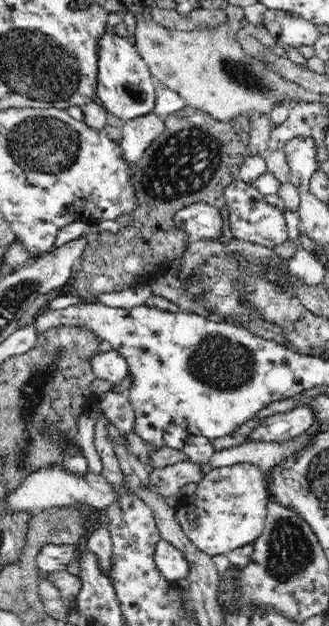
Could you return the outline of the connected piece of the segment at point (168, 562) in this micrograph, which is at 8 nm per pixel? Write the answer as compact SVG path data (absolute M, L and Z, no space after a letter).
M161 539L155 547L158 568L170 580L188 580L193 572L193 563L190 562L184 550L179 546Z

